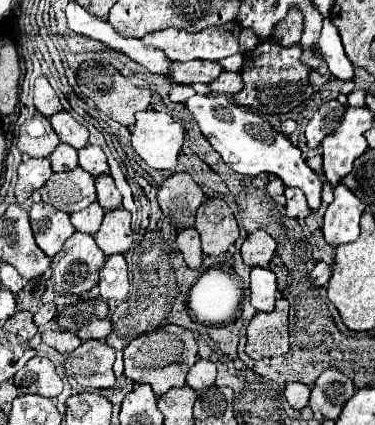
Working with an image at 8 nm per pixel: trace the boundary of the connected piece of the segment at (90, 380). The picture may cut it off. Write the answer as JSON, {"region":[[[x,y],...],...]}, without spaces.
{"region":[[[100,339],[82,341],[78,349],[66,357],[66,375],[84,389],[108,389],[116,379],[112,373],[114,349]]]}

